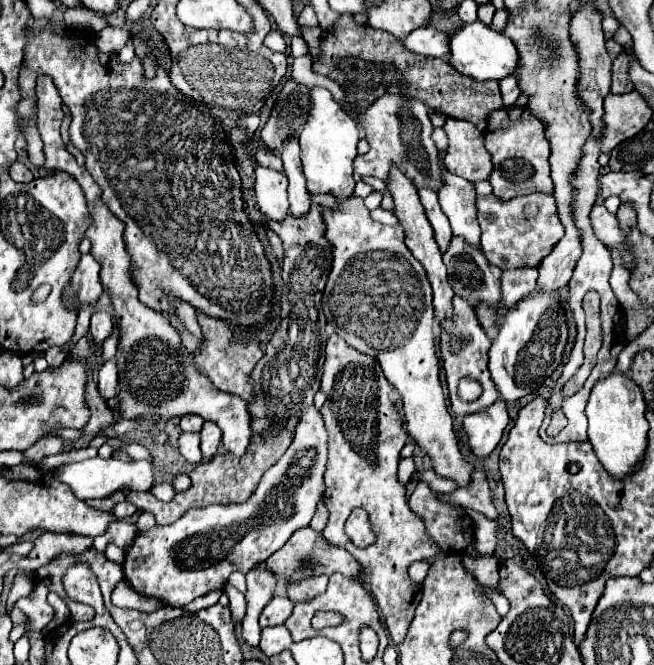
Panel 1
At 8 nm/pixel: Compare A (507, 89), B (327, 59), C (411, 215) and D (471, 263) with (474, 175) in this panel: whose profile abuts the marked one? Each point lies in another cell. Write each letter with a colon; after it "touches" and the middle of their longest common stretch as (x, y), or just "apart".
A: apart
B: touches (467, 120)
C: apart
D: apart

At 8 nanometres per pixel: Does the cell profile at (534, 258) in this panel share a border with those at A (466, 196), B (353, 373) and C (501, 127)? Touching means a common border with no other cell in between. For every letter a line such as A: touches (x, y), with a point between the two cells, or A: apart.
A: touches (478, 222)
B: apart
C: touches (520, 195)

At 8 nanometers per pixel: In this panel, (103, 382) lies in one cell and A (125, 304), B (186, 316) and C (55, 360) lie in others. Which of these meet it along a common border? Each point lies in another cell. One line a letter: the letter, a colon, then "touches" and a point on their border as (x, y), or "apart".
A: touches (117, 377)
B: apart
C: apart

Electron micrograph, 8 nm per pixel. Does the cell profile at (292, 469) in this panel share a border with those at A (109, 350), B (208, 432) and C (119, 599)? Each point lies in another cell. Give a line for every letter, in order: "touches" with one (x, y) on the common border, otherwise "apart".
A: apart
B: apart
C: touches (140, 593)

